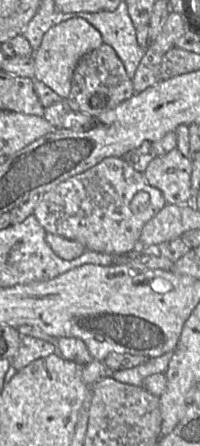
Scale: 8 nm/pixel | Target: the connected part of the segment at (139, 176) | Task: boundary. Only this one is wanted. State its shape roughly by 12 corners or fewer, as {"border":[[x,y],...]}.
{"border":[[122,157],[40,196],[47,233],[119,258],[166,204]]}

